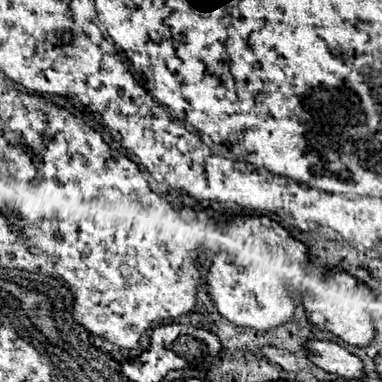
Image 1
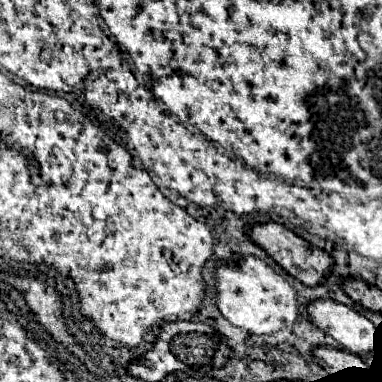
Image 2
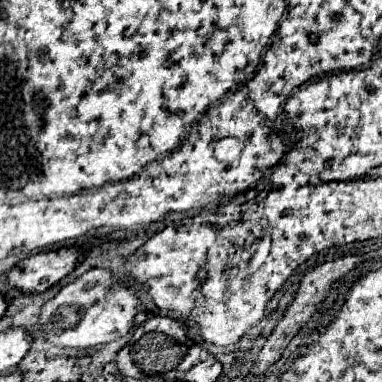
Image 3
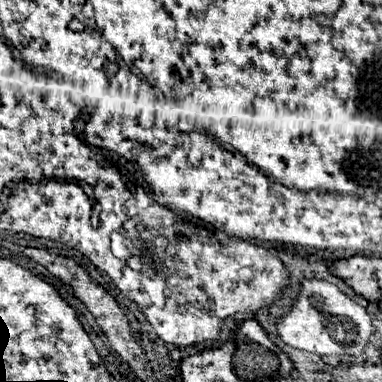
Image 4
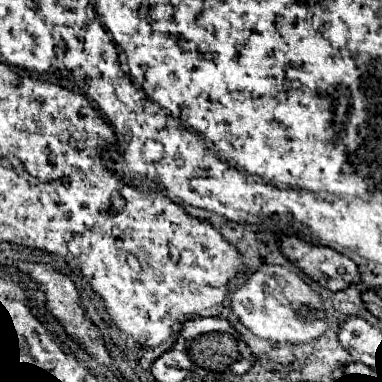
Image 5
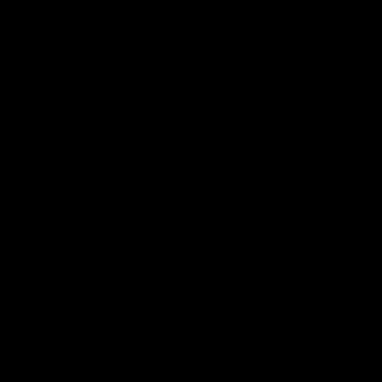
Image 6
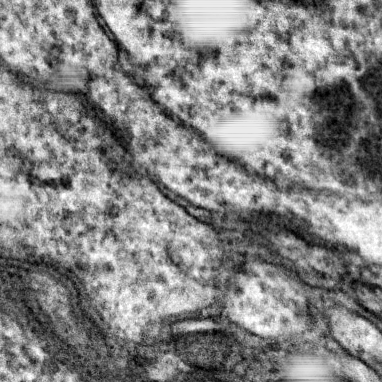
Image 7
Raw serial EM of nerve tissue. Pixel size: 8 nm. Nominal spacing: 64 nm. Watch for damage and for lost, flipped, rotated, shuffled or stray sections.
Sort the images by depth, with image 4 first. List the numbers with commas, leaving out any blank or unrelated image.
4, 3, 5, 7, 2, 1

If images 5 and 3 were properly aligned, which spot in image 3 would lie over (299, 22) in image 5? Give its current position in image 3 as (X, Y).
(82, 22)

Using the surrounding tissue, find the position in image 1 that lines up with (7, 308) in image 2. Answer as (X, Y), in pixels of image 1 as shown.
(12, 310)

